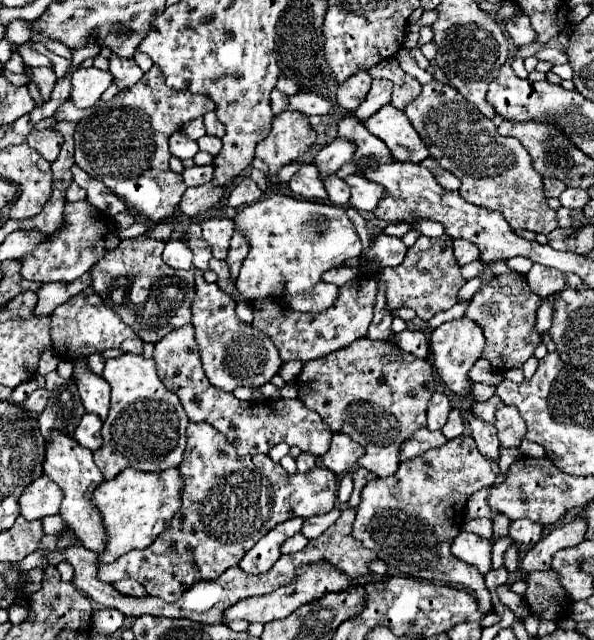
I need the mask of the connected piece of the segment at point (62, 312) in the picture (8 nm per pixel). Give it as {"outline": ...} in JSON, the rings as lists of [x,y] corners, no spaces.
{"outline":[[[90,287],[54,309],[50,315],[50,339],[56,355],[68,361],[88,357],[92,353],[102,353],[106,349],[120,349],[124,353],[142,355],[144,345],[138,341],[138,335],[134,335],[134,331],[122,323],[118,315],[114,315],[114,311],[110,311]]]}

